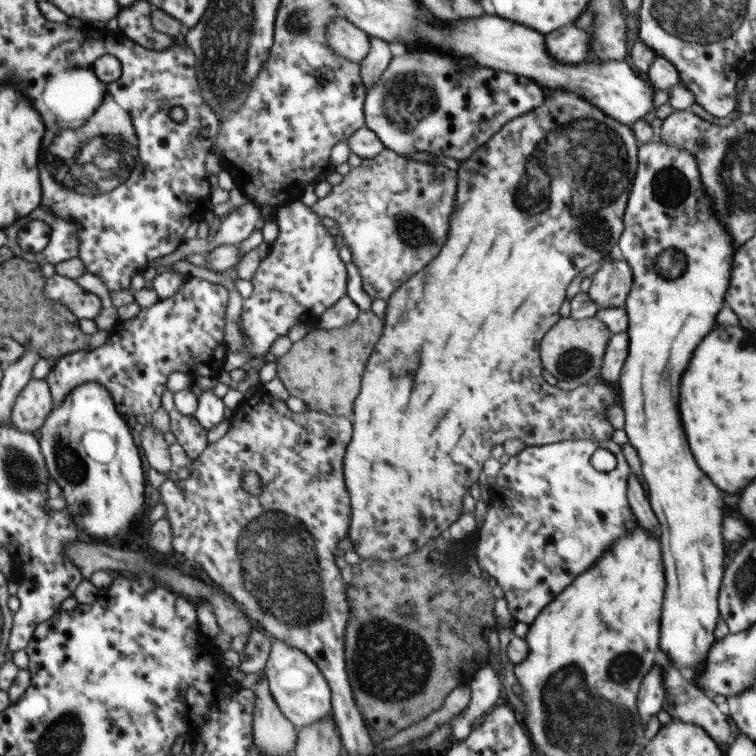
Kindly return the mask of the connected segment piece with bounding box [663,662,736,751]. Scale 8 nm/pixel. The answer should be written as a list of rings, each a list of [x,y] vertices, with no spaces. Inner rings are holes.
[[[670,662],[664,666],[664,686],[666,686],[666,698],[663,704],[663,710],[670,714],[671,718],[678,718],[685,723],[692,723],[701,726],[715,741],[719,744],[720,748],[725,751],[732,743],[733,736],[735,735],[735,728],[730,721],[729,716],[723,707],[719,707],[704,691],[692,680],[686,680],[684,676],[678,671]]]

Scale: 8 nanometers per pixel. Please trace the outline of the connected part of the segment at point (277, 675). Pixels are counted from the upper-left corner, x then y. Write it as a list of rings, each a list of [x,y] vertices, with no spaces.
[[[271,638],[271,651],[265,666],[265,677],[278,708],[297,729],[322,720],[331,712],[331,690],[316,663],[299,648],[286,641]]]

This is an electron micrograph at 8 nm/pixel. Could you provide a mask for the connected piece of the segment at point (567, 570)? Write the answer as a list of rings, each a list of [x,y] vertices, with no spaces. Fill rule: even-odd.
[[[578,439],[560,441],[540,446],[527,446],[511,456],[496,476],[497,484],[488,496],[490,510],[482,524],[476,528],[469,550],[484,576],[499,584],[504,591],[508,610],[514,620],[531,624],[566,586],[574,582],[574,576],[586,572],[594,562],[620,538],[632,532],[638,524],[628,506],[627,480],[631,475],[621,446],[608,439],[601,442]],[[598,448],[606,448],[614,454],[616,467],[610,472],[597,471],[590,458]]]

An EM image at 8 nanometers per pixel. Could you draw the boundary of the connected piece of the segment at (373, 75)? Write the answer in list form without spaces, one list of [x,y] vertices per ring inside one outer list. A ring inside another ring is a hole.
[[[369,37],[370,48],[364,60],[360,63],[361,79],[365,87],[371,87],[379,78],[384,69],[390,64],[390,44],[378,37]]]

